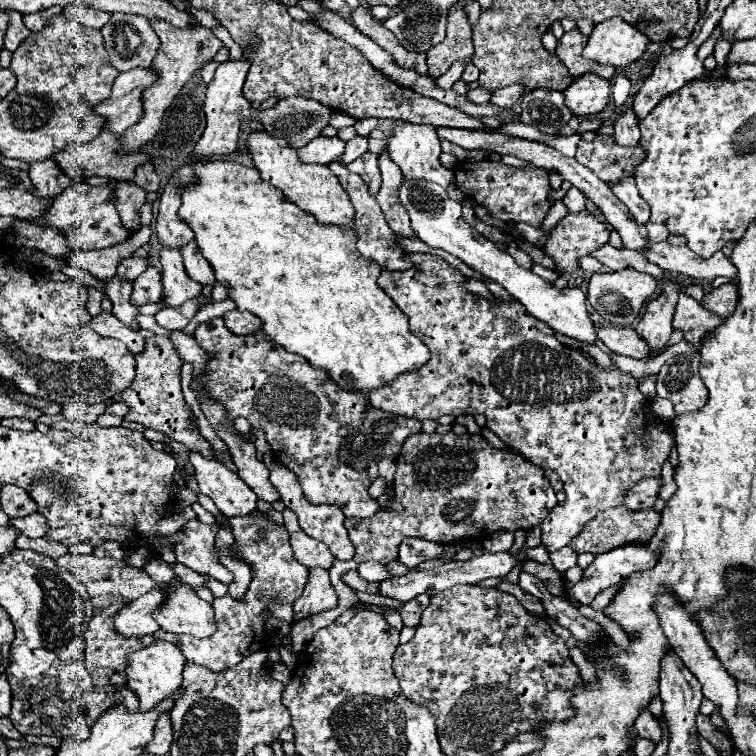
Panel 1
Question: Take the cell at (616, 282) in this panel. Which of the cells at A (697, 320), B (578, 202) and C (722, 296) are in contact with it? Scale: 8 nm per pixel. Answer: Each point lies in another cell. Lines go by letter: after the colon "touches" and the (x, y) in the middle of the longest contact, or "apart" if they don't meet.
A: apart
B: apart
C: apart

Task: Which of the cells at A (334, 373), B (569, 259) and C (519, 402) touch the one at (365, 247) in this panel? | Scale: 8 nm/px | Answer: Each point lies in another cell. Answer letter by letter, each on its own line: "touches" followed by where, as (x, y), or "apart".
A: touches (361, 253)
B: apart
C: touches (399, 270)

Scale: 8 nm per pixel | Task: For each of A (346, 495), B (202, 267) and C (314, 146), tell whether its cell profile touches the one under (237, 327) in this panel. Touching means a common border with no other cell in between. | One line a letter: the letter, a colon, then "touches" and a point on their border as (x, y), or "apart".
A: touches (235, 333)
B: apart
C: apart

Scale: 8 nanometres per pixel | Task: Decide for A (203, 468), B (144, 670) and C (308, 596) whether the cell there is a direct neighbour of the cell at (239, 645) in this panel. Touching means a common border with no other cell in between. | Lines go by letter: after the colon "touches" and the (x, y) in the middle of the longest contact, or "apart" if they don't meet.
A: touches (242, 514)
B: touches (182, 653)
C: touches (304, 586)

